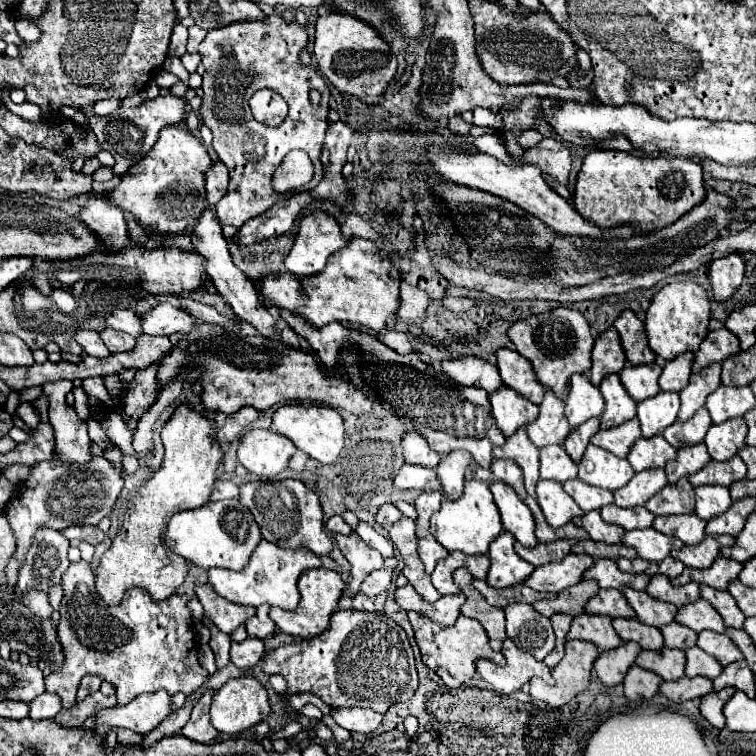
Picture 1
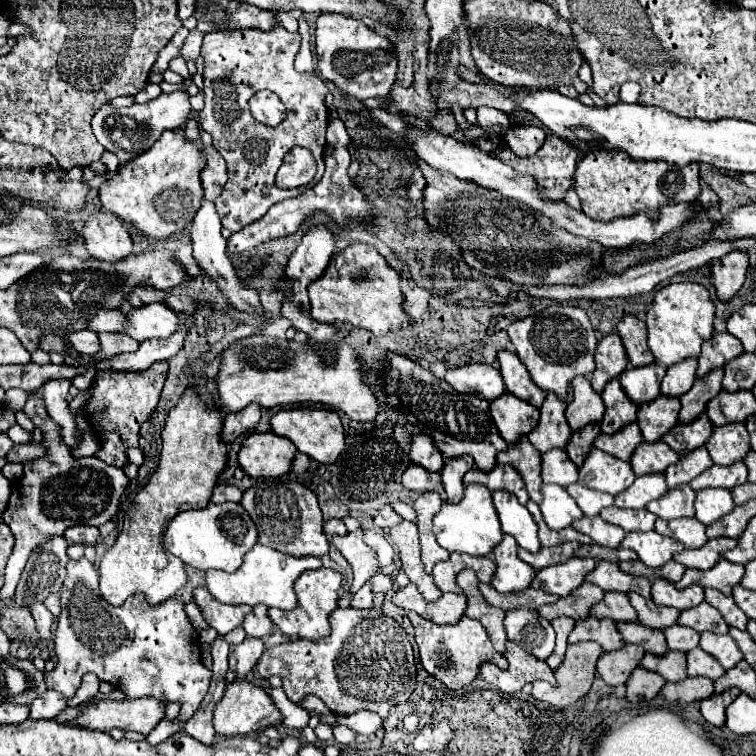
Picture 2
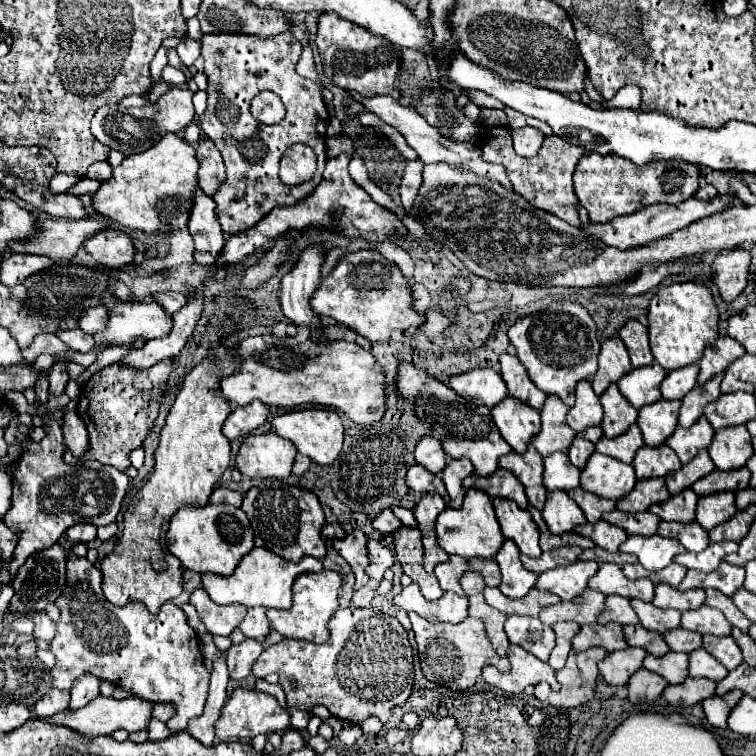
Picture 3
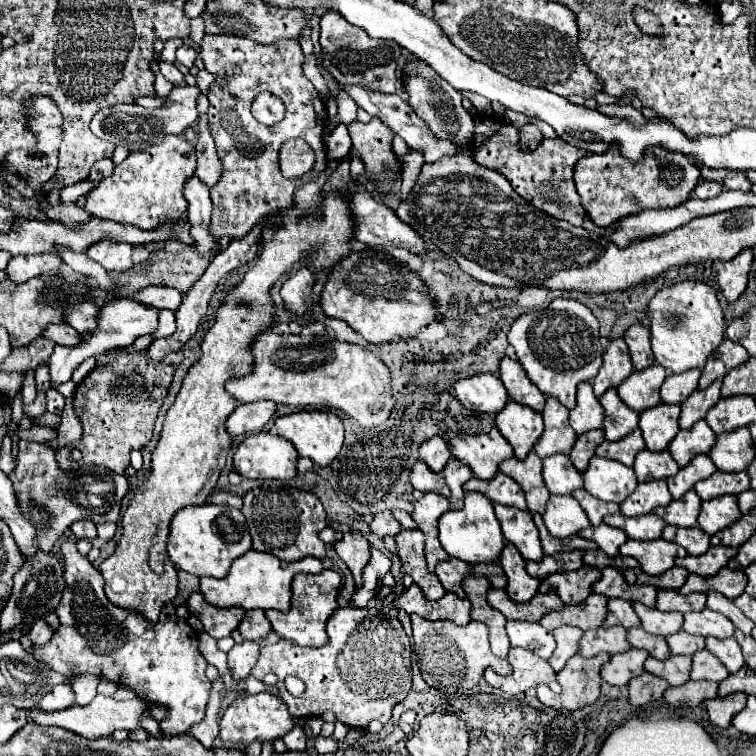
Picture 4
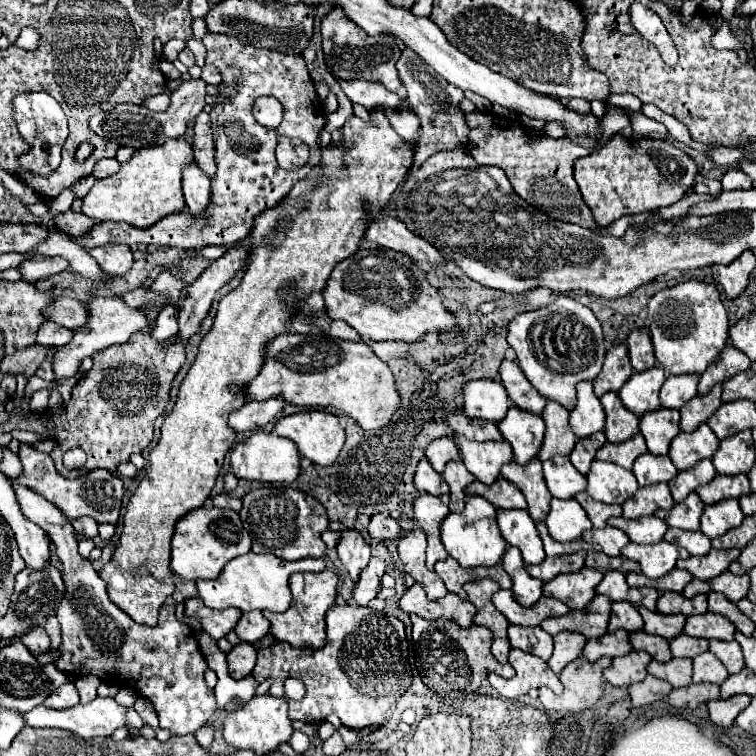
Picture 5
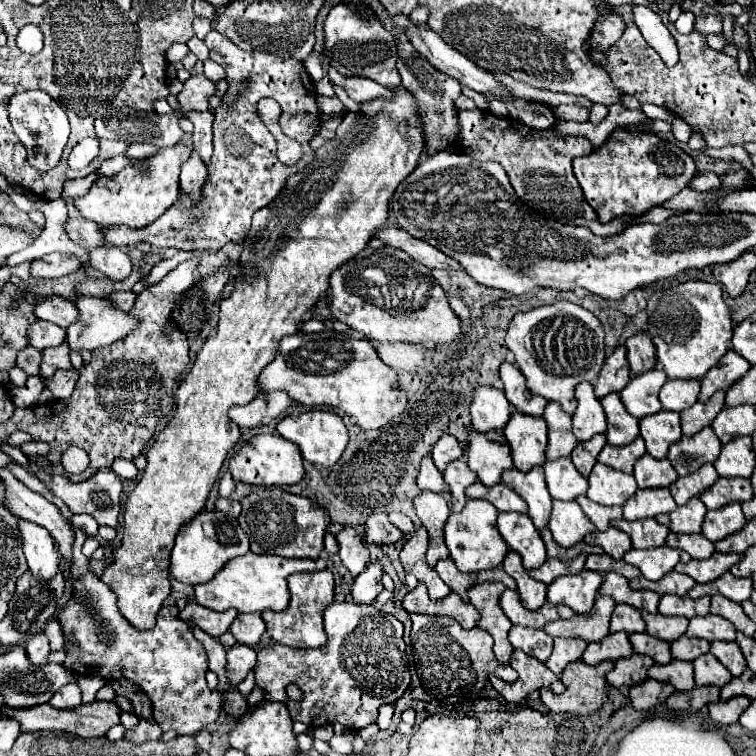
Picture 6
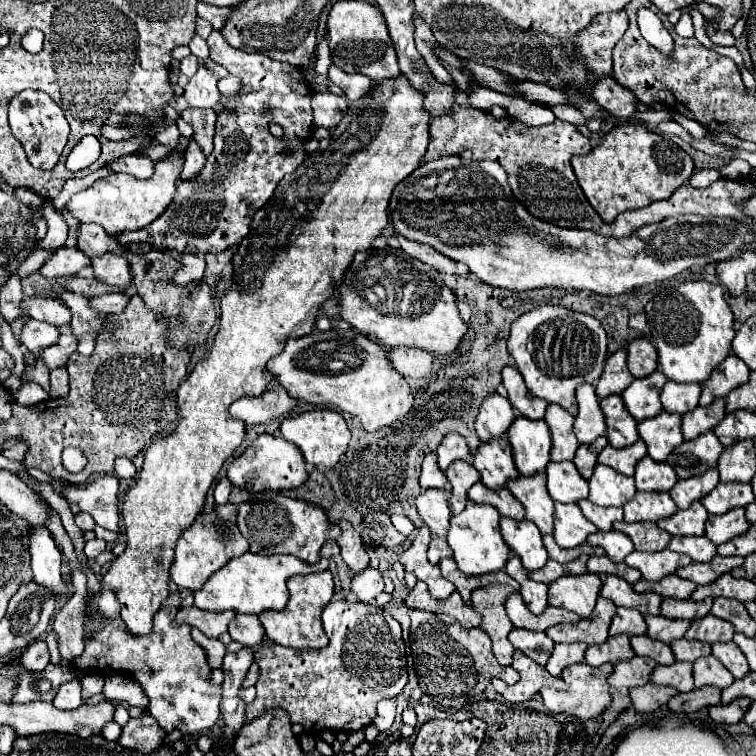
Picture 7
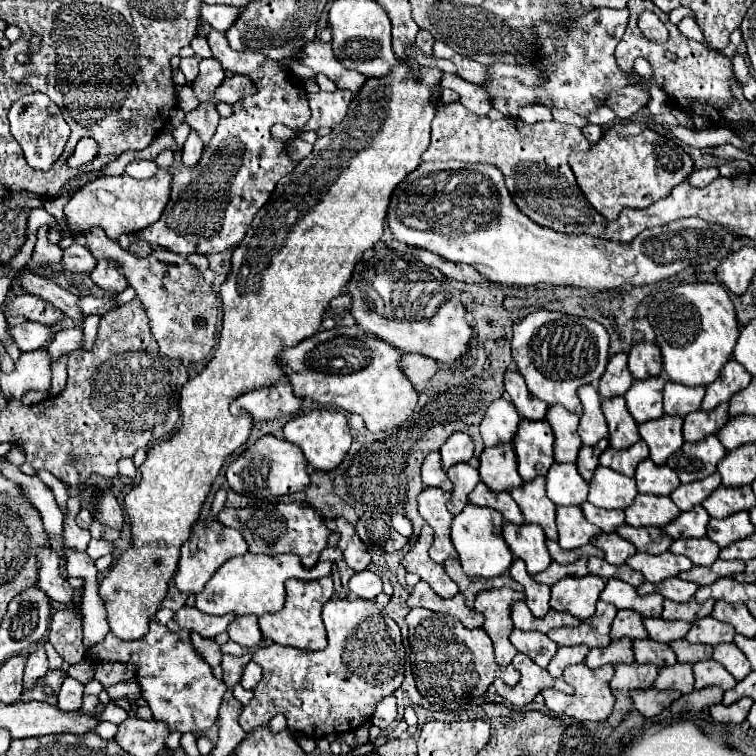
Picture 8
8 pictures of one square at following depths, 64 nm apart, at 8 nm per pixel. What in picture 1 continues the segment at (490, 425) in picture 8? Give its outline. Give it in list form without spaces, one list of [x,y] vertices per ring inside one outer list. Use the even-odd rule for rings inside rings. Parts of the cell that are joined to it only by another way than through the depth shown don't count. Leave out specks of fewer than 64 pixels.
[[[464,356],[456,360],[444,360],[442,370],[458,386],[478,386],[478,388],[484,388],[488,394],[496,392],[502,386],[498,368],[482,358]]]

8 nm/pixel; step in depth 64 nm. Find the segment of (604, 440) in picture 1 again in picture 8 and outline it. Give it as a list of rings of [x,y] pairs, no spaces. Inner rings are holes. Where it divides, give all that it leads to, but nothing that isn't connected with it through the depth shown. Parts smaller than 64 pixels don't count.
[[[638,440],[632,448],[626,448],[626,450],[614,450],[614,448],[604,450],[600,456],[600,464],[606,468],[612,468],[624,476],[634,476],[638,462],[642,462],[646,458],[648,458],[646,442]]]

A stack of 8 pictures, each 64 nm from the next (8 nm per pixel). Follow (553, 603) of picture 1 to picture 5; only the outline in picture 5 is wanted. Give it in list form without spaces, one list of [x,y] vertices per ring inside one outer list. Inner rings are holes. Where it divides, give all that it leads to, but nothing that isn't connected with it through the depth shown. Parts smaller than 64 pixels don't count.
[[[596,596],[590,602],[590,608],[586,610],[572,610],[570,616],[558,616],[558,618],[548,618],[542,622],[542,628],[556,636],[560,632],[580,632],[586,638],[600,638],[608,630],[608,618],[610,618],[610,608],[612,600],[606,596]]]

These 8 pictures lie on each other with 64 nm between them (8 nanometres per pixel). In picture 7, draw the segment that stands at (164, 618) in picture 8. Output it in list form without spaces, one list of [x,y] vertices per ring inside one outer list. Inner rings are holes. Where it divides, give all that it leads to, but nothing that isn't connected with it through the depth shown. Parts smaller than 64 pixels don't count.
[[[102,590],[92,602],[106,614],[106,630],[98,634],[98,638],[84,636],[86,648],[80,658],[72,662],[72,666],[88,670],[92,674],[102,674],[106,668],[114,668],[118,672],[130,674],[148,696],[148,712],[158,720],[158,724],[170,734],[172,730],[180,730],[182,734],[200,734],[216,724],[220,718],[220,698],[222,686],[212,684],[204,650],[192,640],[190,626],[176,626],[174,616],[176,610],[160,608],[154,618],[154,628],[146,636],[130,636],[122,632],[122,620],[118,618],[118,600],[112,592]]]

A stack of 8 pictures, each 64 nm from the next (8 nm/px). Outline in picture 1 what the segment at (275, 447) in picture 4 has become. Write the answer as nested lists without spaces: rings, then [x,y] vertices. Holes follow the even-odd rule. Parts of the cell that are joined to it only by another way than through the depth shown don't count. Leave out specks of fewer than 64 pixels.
[[[250,430],[240,438],[238,460],[240,464],[262,478],[274,478],[288,468],[288,460],[296,446],[272,430]]]

